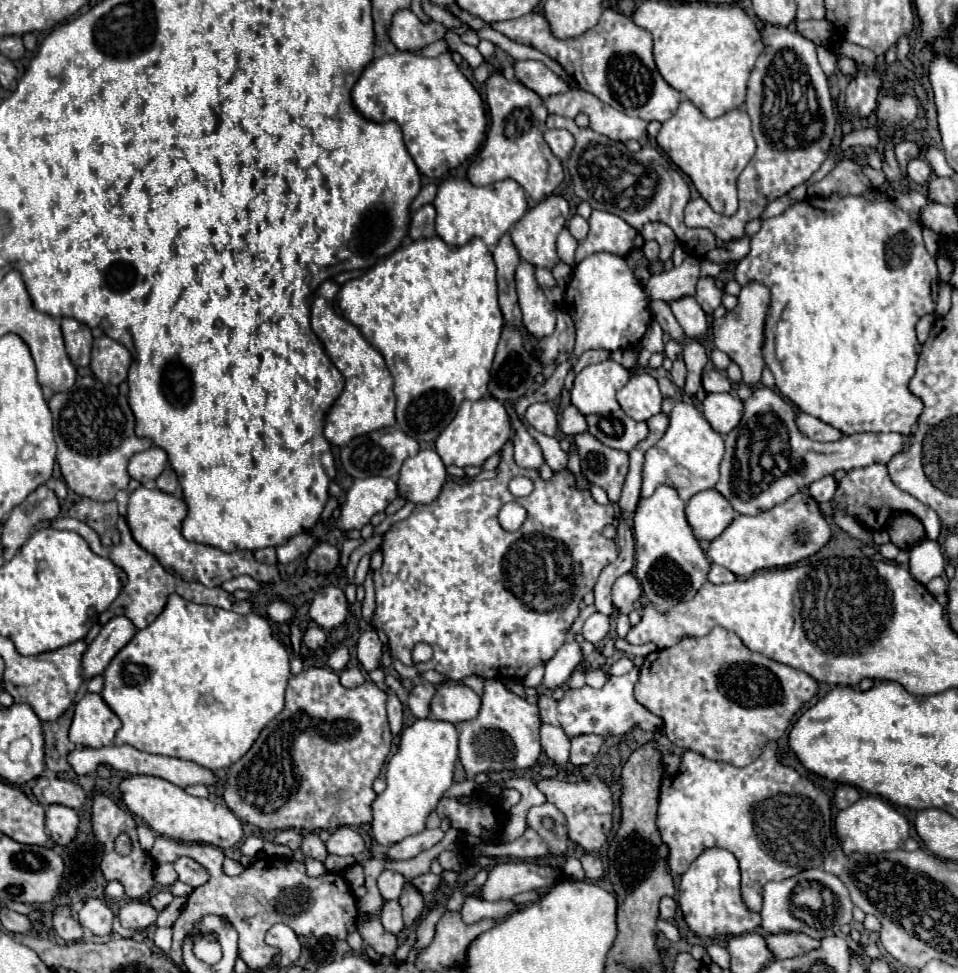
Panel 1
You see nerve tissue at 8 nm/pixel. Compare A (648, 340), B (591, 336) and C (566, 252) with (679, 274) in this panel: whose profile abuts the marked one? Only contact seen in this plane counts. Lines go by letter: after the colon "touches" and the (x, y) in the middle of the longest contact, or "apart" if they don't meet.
A: apart
B: touches (646, 293)
C: apart

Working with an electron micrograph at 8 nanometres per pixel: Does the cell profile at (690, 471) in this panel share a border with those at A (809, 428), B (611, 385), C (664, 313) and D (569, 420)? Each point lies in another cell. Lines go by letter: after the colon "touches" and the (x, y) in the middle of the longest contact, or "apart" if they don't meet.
A: apart
B: apart
C: apart
D: apart

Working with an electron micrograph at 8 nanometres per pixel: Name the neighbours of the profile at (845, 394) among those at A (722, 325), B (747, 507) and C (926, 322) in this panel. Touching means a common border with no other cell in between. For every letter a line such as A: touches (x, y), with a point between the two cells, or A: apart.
A: touches (765, 316)
B: touches (876, 431)
C: touches (917, 323)

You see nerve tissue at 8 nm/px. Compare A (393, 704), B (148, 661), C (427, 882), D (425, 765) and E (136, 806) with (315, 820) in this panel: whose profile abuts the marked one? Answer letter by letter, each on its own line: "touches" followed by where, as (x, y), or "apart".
A: touches (387, 715)
B: touches (266, 724)
C: apart
D: touches (372, 809)
E: touches (233, 812)

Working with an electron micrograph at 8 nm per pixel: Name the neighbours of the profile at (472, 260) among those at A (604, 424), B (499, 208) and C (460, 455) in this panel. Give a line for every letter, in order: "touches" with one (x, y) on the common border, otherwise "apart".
A: apart
B: touches (465, 243)
C: touches (455, 414)

